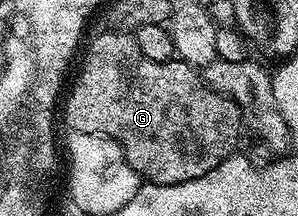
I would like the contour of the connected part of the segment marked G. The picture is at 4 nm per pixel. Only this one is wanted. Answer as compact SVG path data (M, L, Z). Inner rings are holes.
M120 29L107 30L102 32L101 35L93 37L92 44L89 45L88 52L84 55L84 64L81 65L80 72L76 75L76 84L73 85L72 92L68 95L68 100L63 100L64 119L69 123L69 128L72 131L105 135L106 138L113 139L123 149L126 161L136 170L136 174L140 176L141 180L150 183L161 183L162 185L194 181L198 177L210 173L210 169L214 169L222 161L226 161L232 155L237 154L239 147L236 146L240 143L240 131L242 132L242 116L240 107L234 100L209 87L204 81L203 74L192 65L176 57L167 59L165 63L162 61L150 61L150 57L146 57L142 53L142 49L138 49L135 38L131 34L125 33Z

